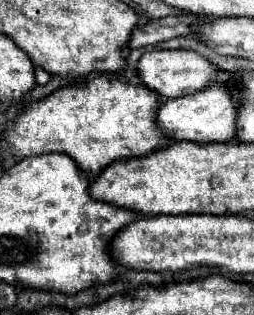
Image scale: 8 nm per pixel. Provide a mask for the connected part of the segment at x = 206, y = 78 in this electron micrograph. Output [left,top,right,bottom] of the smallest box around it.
[137,49,219,99]

